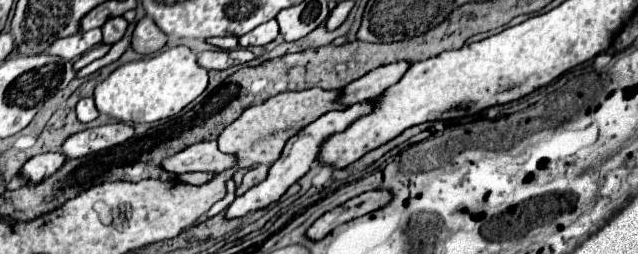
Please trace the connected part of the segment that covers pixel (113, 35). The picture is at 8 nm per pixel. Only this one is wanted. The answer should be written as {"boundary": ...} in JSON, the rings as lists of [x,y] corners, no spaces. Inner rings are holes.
{"boundary":[[[122,16],[108,18],[108,20],[106,20],[106,24],[102,26],[102,32],[104,32],[104,42],[108,42],[108,44],[118,42],[118,40],[124,36],[126,26],[128,26],[128,22],[126,22],[126,18],[122,18]]]}

